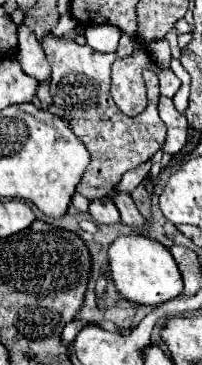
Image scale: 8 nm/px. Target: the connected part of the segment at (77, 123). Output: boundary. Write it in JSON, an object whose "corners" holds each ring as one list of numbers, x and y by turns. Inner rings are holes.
{"corners":[[122,31,116,51,96,53,90,45,76,45,74,39,62,39,48,33,42,39,42,49,52,65,50,91,54,97,54,105,62,107,72,115,70,127,90,153,90,165,82,173,76,191,88,199,102,199,118,185,118,181,128,169,148,161,164,145,166,127,158,117,160,87,158,87,158,75,154,71,150,69,144,71,144,81,148,87,148,107,140,115,126,117,110,97,112,63,120,57,132,55,136,49,146,49,146,43,140,39,132,39,128,33]]}

